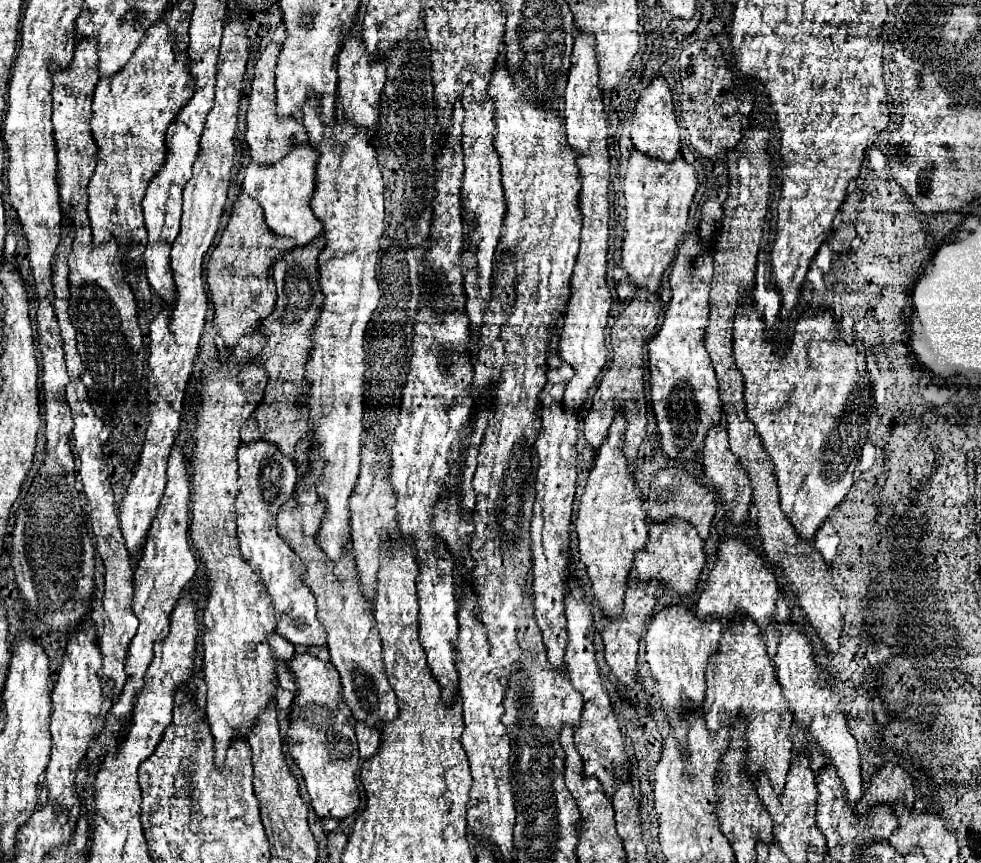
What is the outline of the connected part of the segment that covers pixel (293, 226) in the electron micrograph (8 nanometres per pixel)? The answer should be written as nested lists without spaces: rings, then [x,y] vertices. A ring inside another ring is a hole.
[[[300,144],[294,146],[276,164],[266,166],[250,162],[242,184],[242,190],[248,192],[248,196],[254,196],[258,204],[264,208],[266,224],[270,226],[270,230],[278,236],[294,238],[296,246],[304,246],[322,234],[322,222],[314,216],[310,208],[310,200],[316,186],[316,162],[318,162],[318,152],[308,144]]]

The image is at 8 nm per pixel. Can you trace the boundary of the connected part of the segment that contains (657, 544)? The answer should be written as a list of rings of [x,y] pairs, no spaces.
[[[672,518],[672,520],[664,520],[664,522],[654,522],[654,524],[650,524],[650,536],[648,536],[646,548],[638,550],[636,558],[634,558],[636,578],[640,578],[640,580],[656,578],[664,586],[668,586],[674,594],[688,596],[688,594],[696,592],[698,576],[706,564],[702,546],[704,546],[704,542],[698,536],[696,528],[692,524],[688,524],[686,520]]]

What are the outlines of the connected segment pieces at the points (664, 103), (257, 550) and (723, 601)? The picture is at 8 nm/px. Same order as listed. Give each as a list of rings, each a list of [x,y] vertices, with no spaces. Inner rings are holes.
[[[662,76],[654,78],[640,92],[638,104],[632,114],[632,142],[640,152],[644,152],[652,158],[674,160],[676,156],[680,156],[680,136],[678,136],[678,122],[674,116],[672,94],[670,94],[670,88]]]
[[[252,440],[248,444],[240,444],[238,448],[236,538],[240,542],[240,552],[244,560],[262,576],[262,584],[266,586],[266,592],[272,598],[276,614],[276,632],[292,644],[324,646],[326,632],[316,618],[316,600],[302,578],[304,562],[282,540],[276,528],[276,514],[280,506],[290,500],[298,480],[294,460],[290,456],[278,456],[276,460],[276,454],[282,454],[280,448],[268,440]]]
[[[726,538],[718,548],[718,558],[714,562],[714,568],[696,602],[696,614],[704,620],[706,616],[718,612],[718,618],[724,624],[728,624],[728,620],[736,610],[744,610],[748,616],[756,620],[756,624],[764,632],[772,620],[772,612],[776,610],[778,592],[780,590],[776,584],[776,576],[764,564],[762,556],[756,550],[752,550],[746,540]]]

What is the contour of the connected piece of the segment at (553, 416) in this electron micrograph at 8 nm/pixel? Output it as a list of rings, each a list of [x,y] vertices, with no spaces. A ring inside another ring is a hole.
[[[550,344],[546,350],[548,372],[546,386],[540,392],[540,420],[542,430],[536,440],[536,450],[540,458],[540,468],[536,472],[536,500],[534,514],[530,524],[530,550],[532,550],[532,576],[534,576],[534,602],[536,602],[536,620],[542,630],[544,646],[548,660],[554,668],[564,668],[564,648],[566,648],[566,616],[564,616],[564,594],[566,594],[566,576],[568,576],[568,542],[570,542],[570,516],[572,500],[576,490],[576,466],[578,466],[578,416],[564,410],[564,388],[574,376],[572,366],[564,362],[558,354],[556,344]]]

